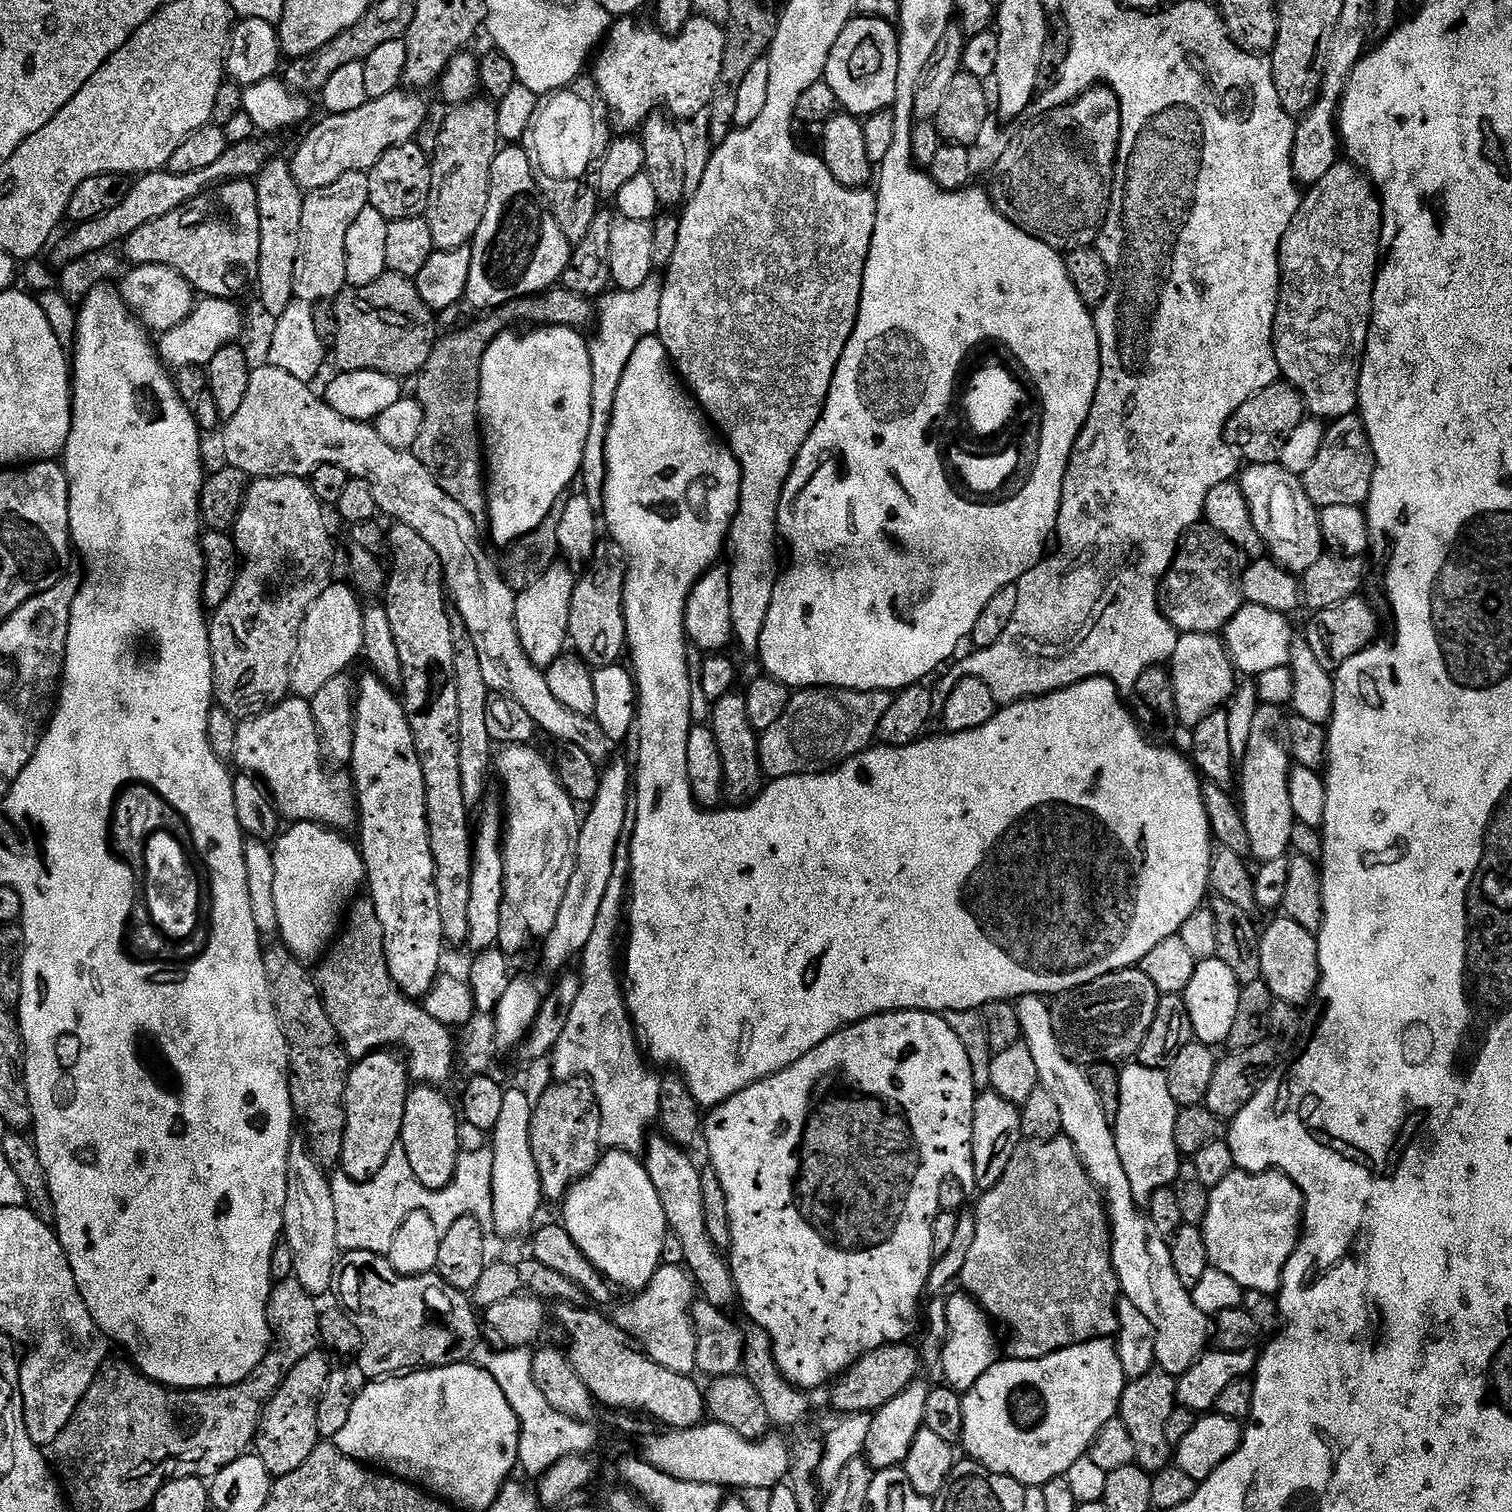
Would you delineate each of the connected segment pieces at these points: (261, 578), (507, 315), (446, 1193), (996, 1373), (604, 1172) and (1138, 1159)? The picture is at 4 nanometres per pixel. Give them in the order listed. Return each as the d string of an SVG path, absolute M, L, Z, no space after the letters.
M262 476L253 479L247 485L244 494L244 505L236 513L236 522L234 525L234 539L236 541L236 550L239 559L242 561L242 572L252 576L249 580L241 579L238 588L244 591L244 604L248 608L239 608L235 604L235 599L228 599L220 608L211 613L210 623L208 625L208 637L210 638L210 650L212 651L212 691L214 700L219 707L225 708L237 718L247 718L249 716L259 716L261 712L268 711L269 708L280 703L289 695L292 686L292 660L296 657L296 647L300 637L300 627L306 618L306 610L326 590L328 585L333 583L332 576L332 536L328 533L328 524L324 521L325 505L320 503L320 499L314 494L314 490L308 484L307 479L299 476Z
M557 286L555 288L548 289L547 292L542 292L538 296L530 296L527 298L521 298L519 300L513 300L510 304L504 304L501 308L489 311L481 320L476 320L473 322L469 328L464 328L461 332L459 330L452 330L447 333L448 336L445 338L437 339L436 345L433 347L433 353L430 354L429 361L426 362L424 369L418 373L415 377L414 383L416 383L416 392L414 392L414 399L422 406L424 411L424 417L422 418L422 428L418 430L418 442L414 449L418 462L422 462L422 466L426 466L426 470L430 470L430 474L434 478L434 482L438 482L438 486L442 486L442 490L446 494L450 494L450 498L454 498L454 502L458 502L458 506L462 506L462 510L466 510L466 514L470 514L478 522L487 521L488 518L488 497L486 495L486 468L482 463L482 433L480 431L480 426L478 423L478 417L480 414L480 367L482 366L482 358L486 354L489 344L496 339L497 336L501 335L509 327L508 324L511 320L520 320L525 316L528 320L536 320L532 322L539 322L544 326L559 326L562 328L575 328L577 330L583 329L583 324L590 325L594 320L594 304L591 299L587 296L579 296L574 294L570 290L566 290L563 286Z
M400 1143L390 1150L386 1166L374 1174L374 1178L359 1182L343 1174L331 1177L334 1214L338 1222L338 1246L345 1252L378 1252L386 1254L392 1245L392 1236L410 1212L430 1214L434 1226L444 1233L458 1218L473 1216L479 1224L492 1224L492 1186L494 1154L491 1147L476 1148L473 1152L461 1151L456 1163L456 1173L451 1182L437 1192L423 1188L412 1177L410 1158Z
M1108 1338L1091 1340L1085 1344L1075 1344L1066 1350L1058 1350L1046 1358L1038 1358L1037 1360L997 1359L996 1364L990 1366L990 1370L986 1370L986 1374L982 1374L982 1378L978 1378L978 1382L974 1382L974 1386L963 1393L960 1405L962 1426L964 1427L960 1435L962 1448L968 1451L965 1453L971 1459L982 1466L986 1466L994 1474L1006 1474L1025 1486L1043 1486L1049 1484L1054 1478L1065 1475L1070 1470L1070 1466L1074 1466L1074 1462L1078 1462L1078 1458L1088 1454L1088 1449L1091 1448L1094 1438L1100 1433L1102 1426L1106 1426L1106 1422L1117 1419L1125 1383L1126 1377L1122 1370L1122 1362L1116 1353L1116 1345Z
M605 1151L592 1171L569 1188L562 1207L564 1229L609 1284L639 1294L652 1283L660 1269L668 1223L658 1190L633 1153Z
M1138 1062L1124 1066L1120 1072L1120 1101L1116 1104L1116 1116L1114 1112L1114 1131L1122 1170L1130 1178L1136 1203L1144 1206L1158 1190L1173 1187L1180 1173L1182 1153L1176 1141L1178 1105L1165 1069L1142 1066Z

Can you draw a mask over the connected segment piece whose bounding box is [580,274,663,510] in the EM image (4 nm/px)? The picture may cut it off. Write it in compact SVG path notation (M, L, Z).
M654 274L634 291L622 291L620 289L609 291L599 297L596 304L596 332L595 338L589 341L588 353L591 358L591 426L590 435L586 440L586 449L583 450L582 466L580 467L580 483L582 482L582 492L590 500L594 509L601 509L604 505L605 475L608 472L608 461L605 454L605 442L608 441L609 426L612 424L614 398L617 388L621 384L622 374L625 373L626 363L630 360L634 347L638 342L648 336L657 333L659 311L661 309L663 277Z

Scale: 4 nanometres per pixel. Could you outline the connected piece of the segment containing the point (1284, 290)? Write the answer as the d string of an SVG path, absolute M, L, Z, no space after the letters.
M1338 162L1303 193L1298 214L1280 243L1280 305L1276 311L1272 341L1281 377L1304 397L1307 411L1321 422L1351 416L1357 411L1360 361L1372 321L1376 273L1382 263L1380 235L1384 208L1367 175L1351 162Z

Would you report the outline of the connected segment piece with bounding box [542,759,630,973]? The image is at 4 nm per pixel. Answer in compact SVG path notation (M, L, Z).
M614 760L607 765L608 769L605 767L601 771L598 794L587 809L588 817L585 815L580 825L574 874L570 874L570 886L566 886L566 898L562 898L558 922L554 922L554 930L542 940L544 964L552 972L564 970L559 968L566 967L571 960L573 963L583 952L598 919L602 898L606 898L606 886L610 886L610 878L614 874L616 851L630 824L630 768L622 761Z

